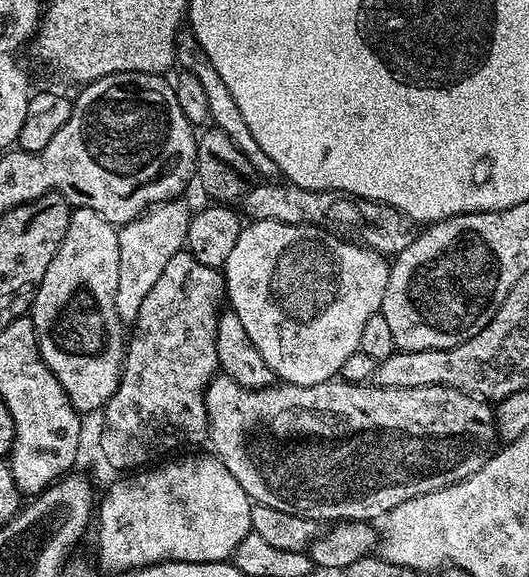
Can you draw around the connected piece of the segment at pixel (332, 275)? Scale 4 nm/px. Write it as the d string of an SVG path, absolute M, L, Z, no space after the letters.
M260 220L251 221L243 225L240 232L240 240L236 240L232 252L228 255L228 260L224 267L224 277L226 280L226 298L229 309L240 316L240 324L251 338L252 344L260 348L260 356L272 368L275 379L282 382L291 382L293 386L311 386L321 382L329 382L339 373L344 360L347 360L354 353L359 351L360 336L364 329L364 324L374 314L379 313L384 300L384 288L388 288L388 276L390 275L391 263L387 255L371 250L369 246L360 246L356 242L348 242L345 238L331 234L329 230L323 230L321 226L305 226L304 224L280 224L280 220Z

